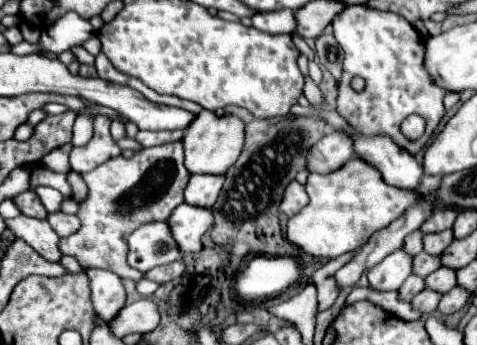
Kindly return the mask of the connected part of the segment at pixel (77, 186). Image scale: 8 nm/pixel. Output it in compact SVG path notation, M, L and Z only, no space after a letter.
M69 170L69 172L67 172L67 180L69 180L71 192L73 192L71 198L73 198L75 202L83 202L83 200L87 198L87 186L85 186L81 174L77 174L75 170Z

